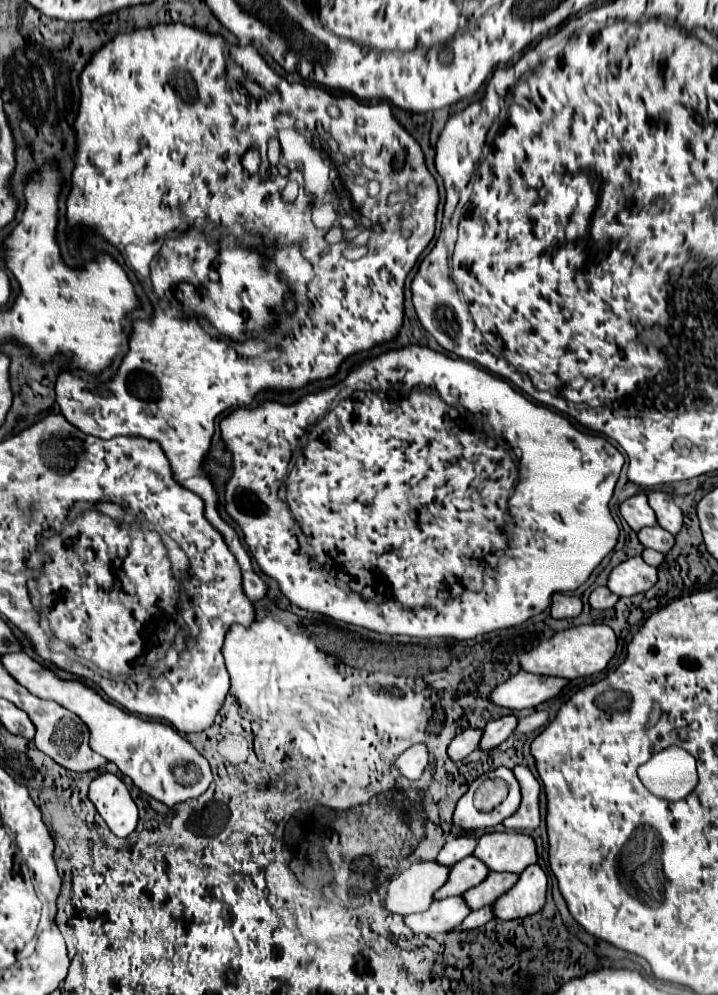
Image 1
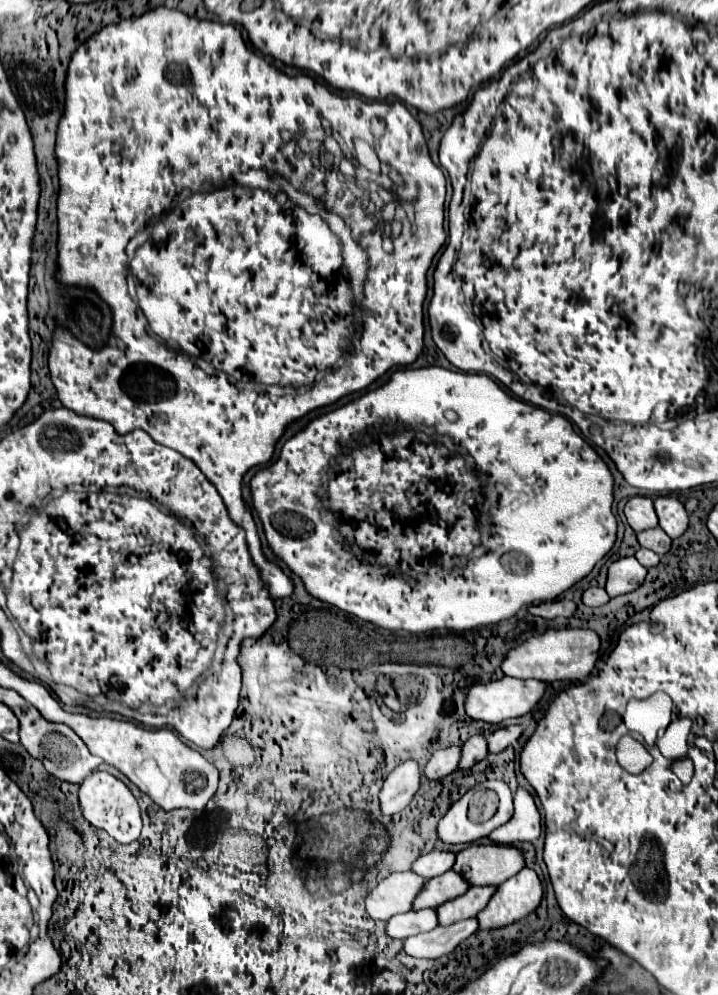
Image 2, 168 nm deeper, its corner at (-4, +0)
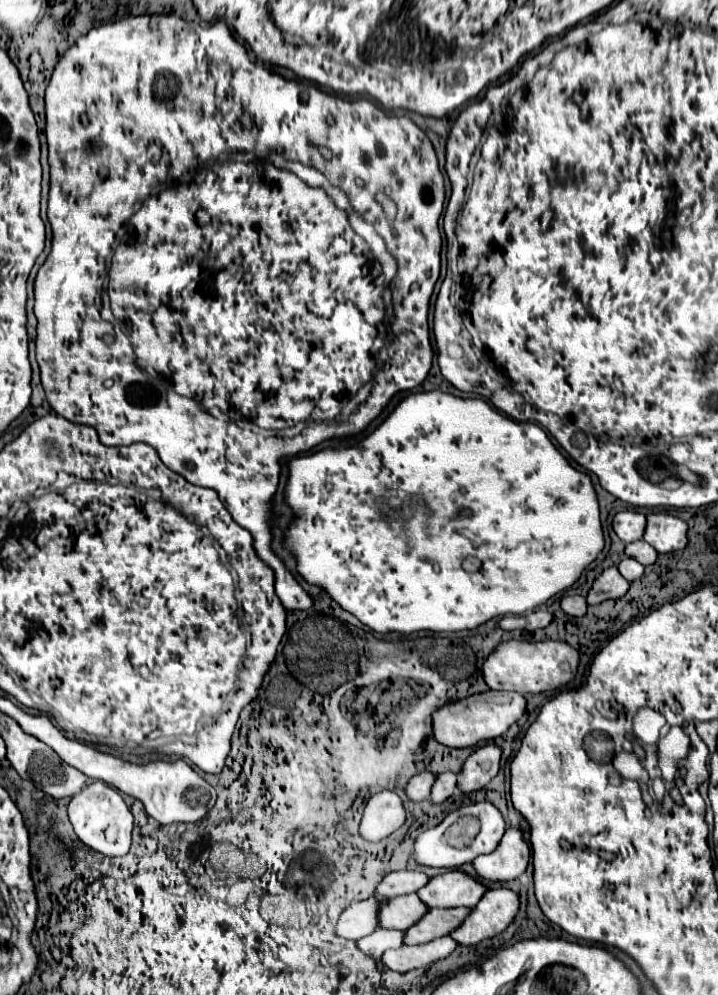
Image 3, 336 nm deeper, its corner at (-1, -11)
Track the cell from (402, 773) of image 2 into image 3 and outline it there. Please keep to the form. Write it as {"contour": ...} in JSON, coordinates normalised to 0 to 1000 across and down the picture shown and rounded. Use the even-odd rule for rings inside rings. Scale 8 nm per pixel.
{"contour":[[[532,794],[521,798],[510,812],[501,826],[501,840],[513,846],[529,846],[540,842],[546,836],[552,836],[565,824],[565,816],[560,810],[560,804],[543,796]]]}

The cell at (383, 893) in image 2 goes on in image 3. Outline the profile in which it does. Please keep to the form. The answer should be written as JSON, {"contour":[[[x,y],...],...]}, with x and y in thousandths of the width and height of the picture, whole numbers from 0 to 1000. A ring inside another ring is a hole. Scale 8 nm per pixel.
{"contour":[[[513,903],[507,907],[496,907],[485,911],[468,927],[468,933],[465,933],[468,941],[482,943],[482,945],[499,945],[521,937],[526,933],[524,917],[526,917],[529,907],[532,903]]]}

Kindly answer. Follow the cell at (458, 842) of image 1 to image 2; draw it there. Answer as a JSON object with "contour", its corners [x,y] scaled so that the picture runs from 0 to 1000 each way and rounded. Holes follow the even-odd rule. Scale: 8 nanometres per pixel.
{"contour":[[[600,855],[589,861],[584,861],[575,869],[575,875],[589,881],[609,881],[611,877],[620,877],[634,867],[634,857],[628,855]]]}

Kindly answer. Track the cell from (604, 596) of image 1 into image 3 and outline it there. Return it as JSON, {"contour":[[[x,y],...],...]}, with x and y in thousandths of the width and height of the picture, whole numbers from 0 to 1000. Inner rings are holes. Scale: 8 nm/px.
{"contour":[[[786,599],[780,603],[780,611],[794,619],[813,619],[816,617],[816,601],[813,599]]]}

